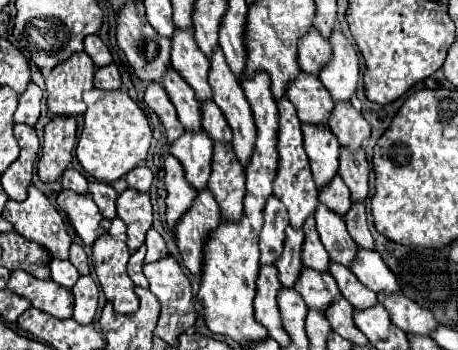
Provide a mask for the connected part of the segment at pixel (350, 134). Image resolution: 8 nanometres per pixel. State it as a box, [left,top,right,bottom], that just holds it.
[329,102,369,150]

